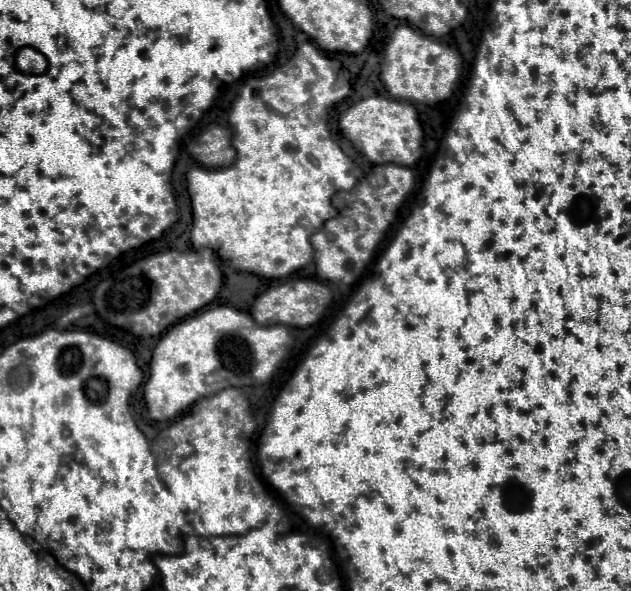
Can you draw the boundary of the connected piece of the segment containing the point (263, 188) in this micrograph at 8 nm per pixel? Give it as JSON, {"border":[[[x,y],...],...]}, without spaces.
{"border":[[[304,42],[296,50],[296,54],[284,66],[276,68],[272,74],[260,76],[260,78],[250,78],[240,88],[236,100],[232,102],[230,114],[228,114],[228,122],[230,122],[230,126],[234,130],[232,146],[238,152],[236,162],[232,166],[224,168],[224,170],[202,170],[202,166],[196,166],[196,168],[192,168],[186,174],[188,192],[190,192],[190,200],[192,200],[192,216],[194,216],[192,234],[190,234],[192,246],[194,248],[212,248],[228,266],[232,266],[236,270],[242,270],[242,272],[254,272],[254,274],[258,274],[262,278],[284,278],[284,276],[288,276],[288,274],[304,268],[306,264],[310,264],[314,260],[314,248],[312,248],[312,242],[310,242],[312,234],[316,234],[326,220],[338,216],[338,210],[332,206],[332,196],[336,192],[350,192],[350,190],[354,190],[354,186],[356,186],[358,178],[360,178],[358,166],[346,156],[329,131],[328,126],[326,126],[330,109],[334,104],[342,102],[348,94],[350,94],[350,74],[348,74],[348,70],[344,68],[344,64],[340,60],[330,58],[314,42]]]}

